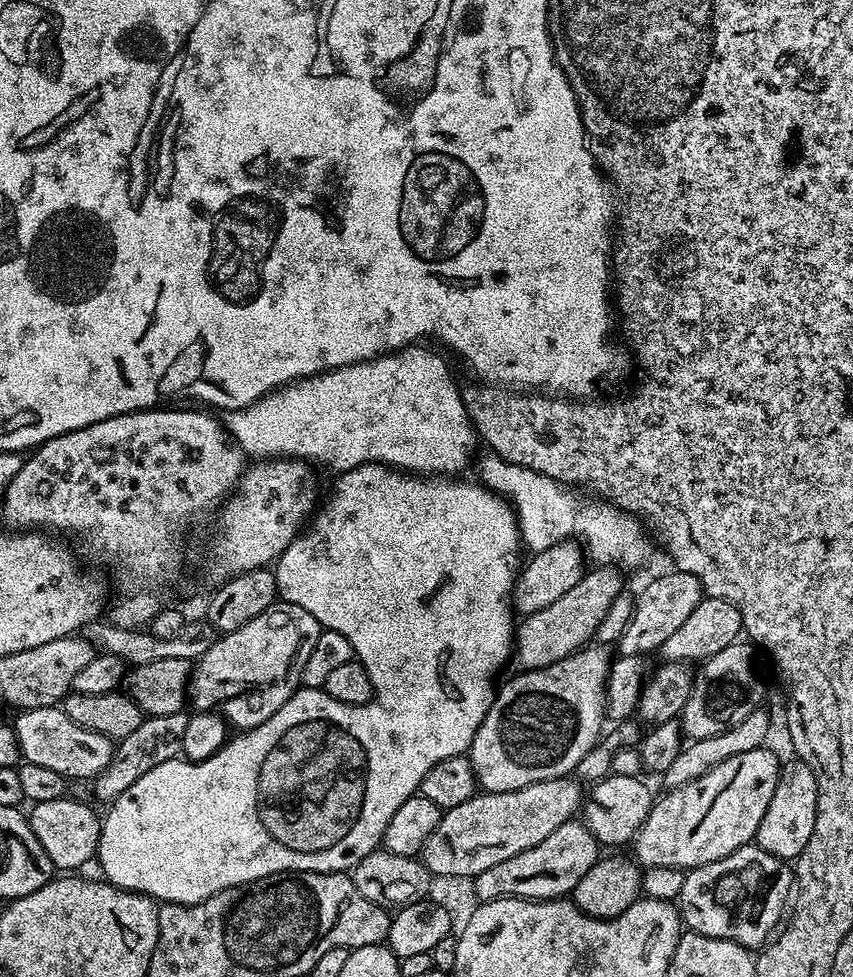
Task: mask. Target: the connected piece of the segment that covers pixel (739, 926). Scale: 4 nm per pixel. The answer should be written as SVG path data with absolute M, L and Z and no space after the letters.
M754 842L743 844L718 862L685 871L678 897L680 919L687 931L714 939L728 939L756 950L767 944L777 931L793 888L794 872L785 861L774 854L766 854L766 850Z

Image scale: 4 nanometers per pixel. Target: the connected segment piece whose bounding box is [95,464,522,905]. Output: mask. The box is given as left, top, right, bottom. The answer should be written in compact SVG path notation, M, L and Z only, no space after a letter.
M363 464L349 472L339 473L335 479L336 485L333 486L332 493L329 494L328 501L324 504L324 509L322 509L322 504L319 511L311 517L307 527L301 531L299 536L294 538L294 542L290 542L290 546L281 554L279 560L275 561L276 591L283 603L302 606L302 610L306 610L306 614L314 614L314 618L320 623L321 629L342 634L346 638L346 642L350 642L355 659L363 663L365 670L369 672L370 682L372 683L372 698L362 705L347 705L344 702L336 701L323 690L301 686L297 688L294 695L277 712L270 714L270 718L266 718L266 722L262 722L262 726L254 726L241 731L239 734L236 734L236 737L233 735L223 748L218 749L212 757L206 758L205 761L196 763L185 758L175 758L162 762L161 765L147 771L128 790L111 801L109 808L112 809L109 810L108 817L105 815L102 820L100 844L96 848L95 859L98 861L98 864L100 860L100 868L104 871L103 879L107 883L114 885L115 888L124 888L128 892L141 892L142 895L151 896L157 902L189 905L202 902L206 898L210 898L227 888L237 888L240 884L249 884L267 876L279 876L281 872L347 873L355 868L358 862L362 862L362 858L366 858L366 854L375 852L381 847L386 826L390 826L390 818L394 818L394 813L397 812L398 806L402 806L402 802L406 802L406 798L419 793L422 778L426 778L426 770L430 770L430 766L438 766L438 762L446 762L446 758L465 755L468 749L472 747L474 734L478 730L478 726L482 726L482 718L486 718L486 714L492 705L492 699L497 694L496 675L499 674L500 667L504 663L506 665L509 663L514 651L514 619L512 620L512 616L514 617L514 605L511 594L516 586L516 577L519 576L522 567L522 559L520 560L522 541L520 538L520 527L516 524L516 514L512 511L511 504L503 496L490 491L489 488L485 488L479 482L467 484L466 481L460 480L464 478L441 478L435 474L405 474L403 471L388 467L387 464Z

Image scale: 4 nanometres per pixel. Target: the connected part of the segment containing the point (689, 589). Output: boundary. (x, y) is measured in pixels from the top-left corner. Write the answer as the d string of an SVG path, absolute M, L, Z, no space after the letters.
M675 570L669 572L650 581L641 590L640 596L638 592L630 622L618 641L619 655L644 658L647 657L647 652L655 653L665 644L670 635L686 622L686 618L698 606L698 602L703 600L704 591L696 575Z

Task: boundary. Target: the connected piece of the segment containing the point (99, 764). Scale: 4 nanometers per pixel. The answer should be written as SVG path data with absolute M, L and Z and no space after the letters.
M63 707L29 708L21 711L14 721L20 755L34 766L46 766L49 770L58 770L66 778L91 781L104 771L113 756L113 741L102 734L82 730L78 722L66 718Z

